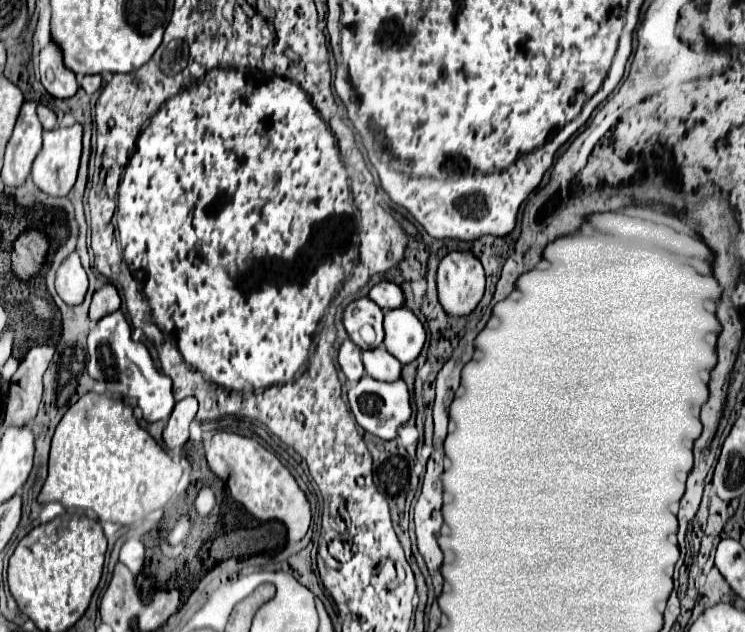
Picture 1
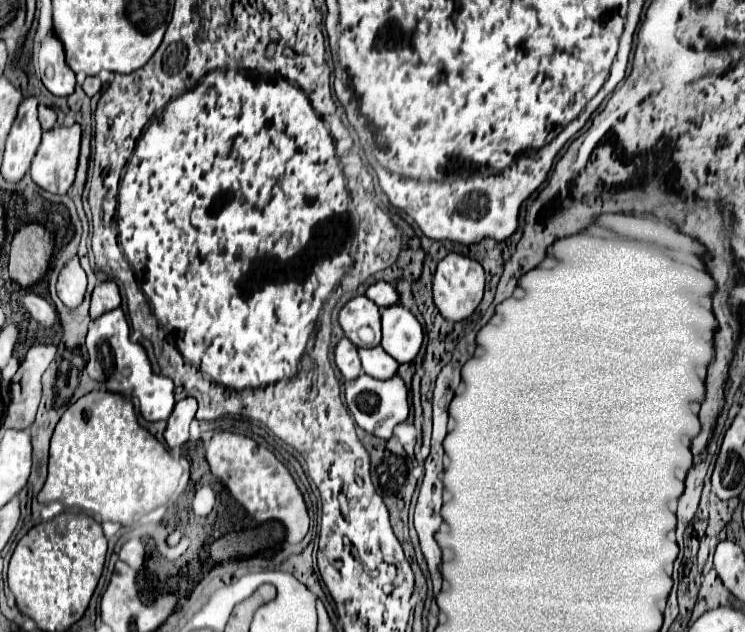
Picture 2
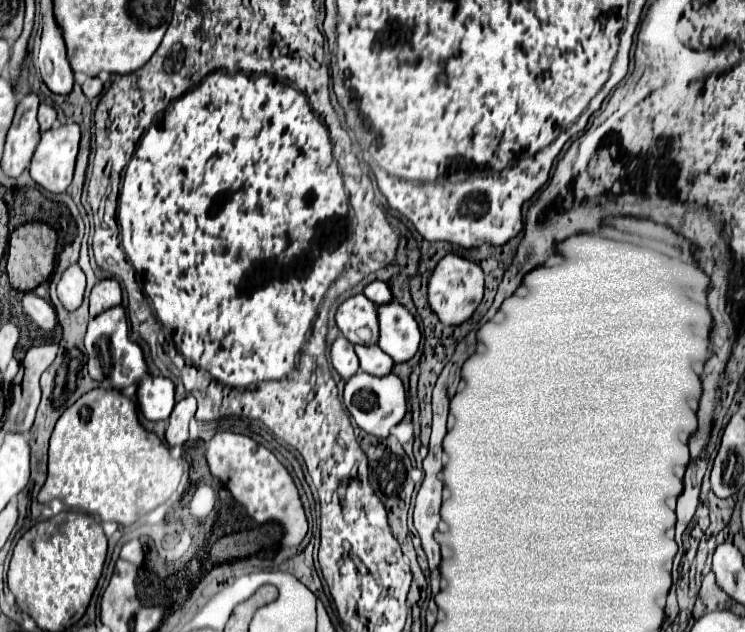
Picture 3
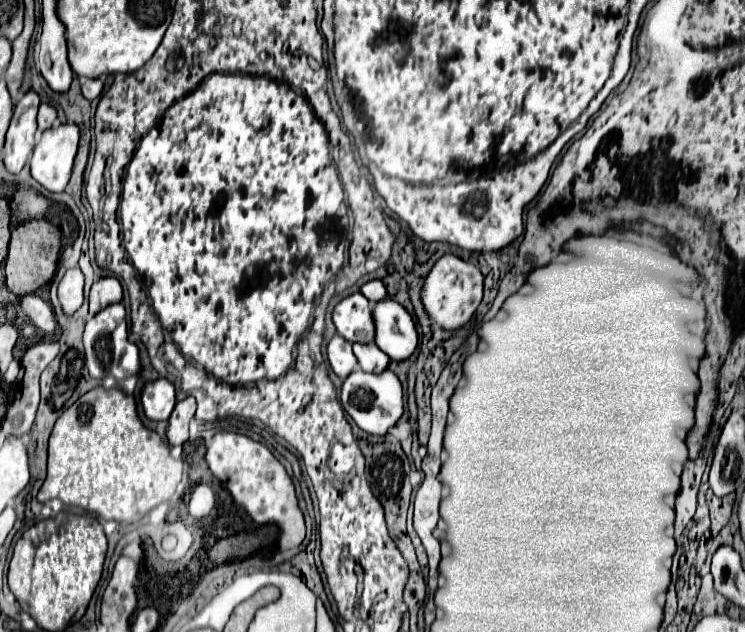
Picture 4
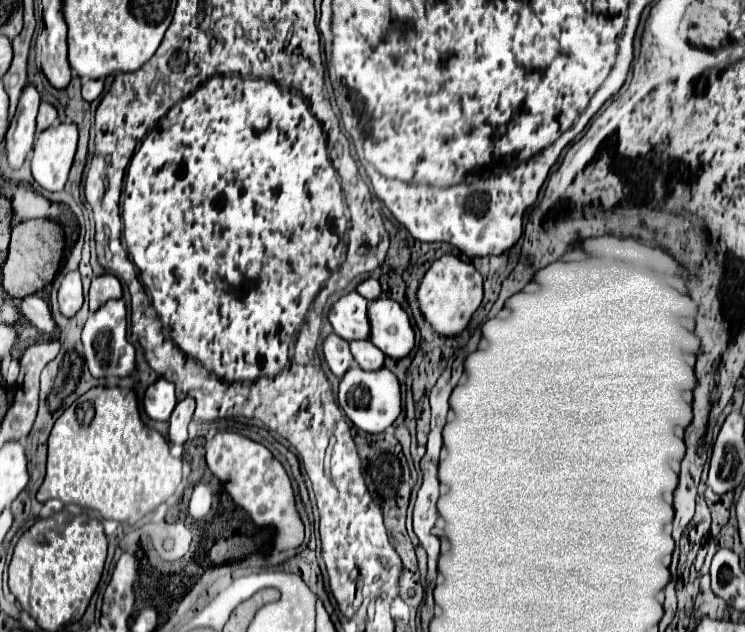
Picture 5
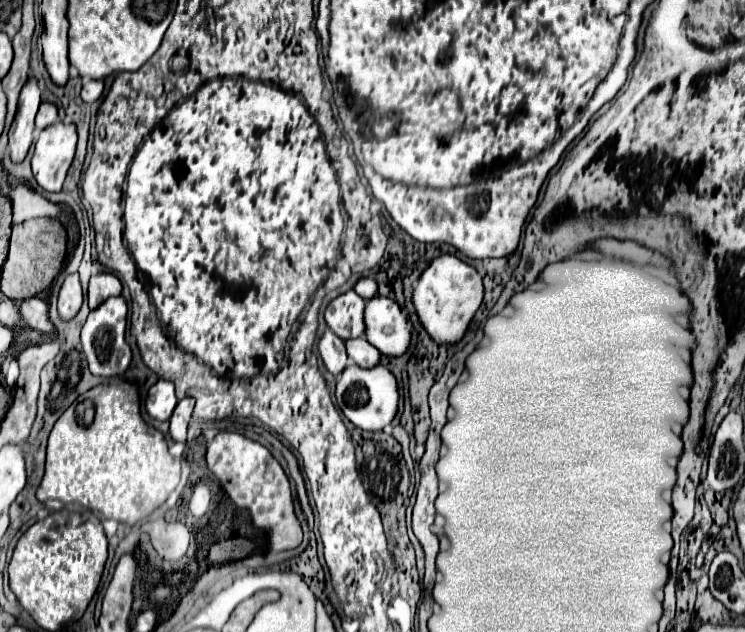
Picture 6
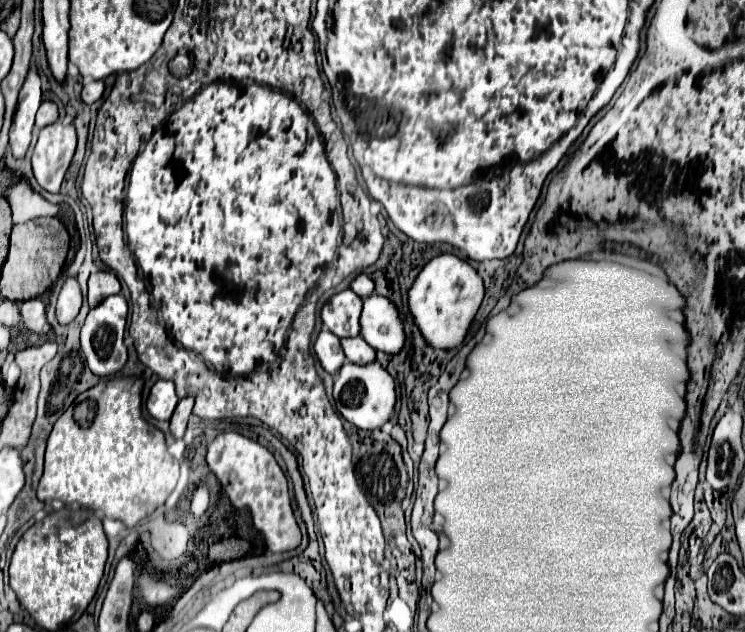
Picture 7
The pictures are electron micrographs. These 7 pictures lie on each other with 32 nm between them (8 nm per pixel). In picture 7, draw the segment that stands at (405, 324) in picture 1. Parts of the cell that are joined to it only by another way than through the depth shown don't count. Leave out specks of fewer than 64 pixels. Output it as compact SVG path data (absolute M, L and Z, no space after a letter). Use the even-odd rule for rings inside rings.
M370 294L362 300L360 336L376 350L396 354L404 346L404 322L396 306L378 294Z

